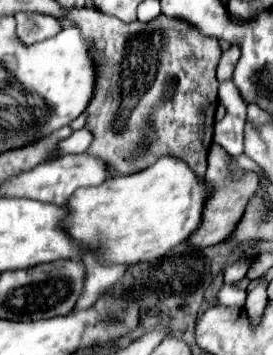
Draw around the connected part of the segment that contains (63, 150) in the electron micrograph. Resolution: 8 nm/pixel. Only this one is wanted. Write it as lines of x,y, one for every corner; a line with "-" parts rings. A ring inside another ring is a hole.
86,128
76,130
76,132
70,134
70,138
58,142
58,148
56,148
54,156
60,158
62,154
64,154
64,156
66,156
66,154
82,154
82,152
86,152
86,148
90,146
90,142
92,142
90,130
88,130
88,132
86,132

